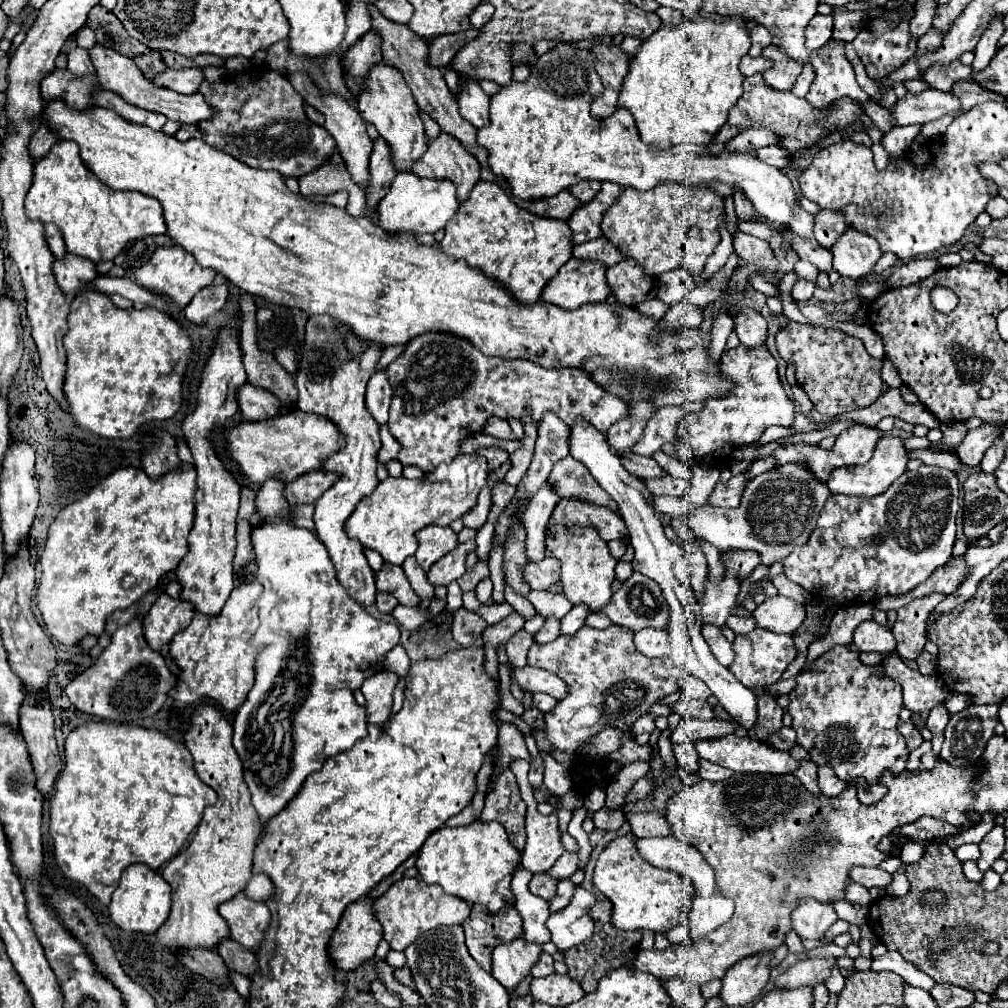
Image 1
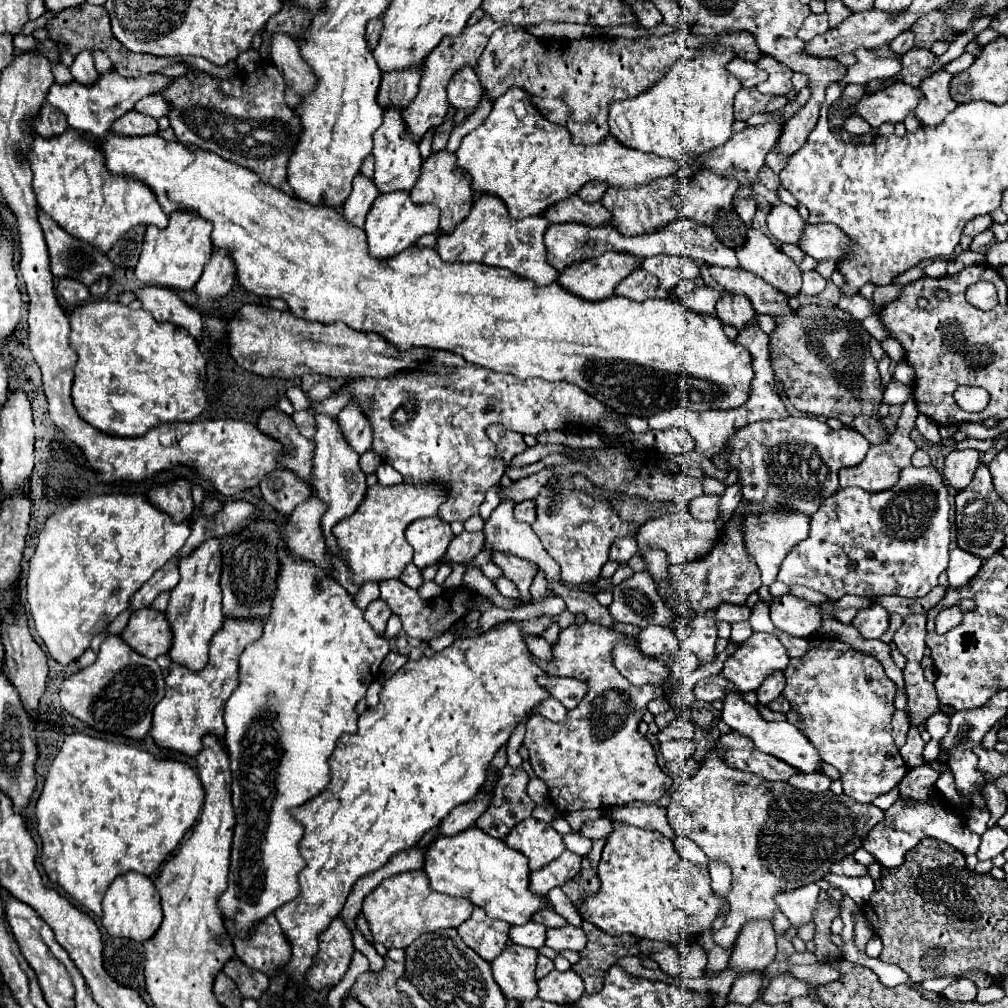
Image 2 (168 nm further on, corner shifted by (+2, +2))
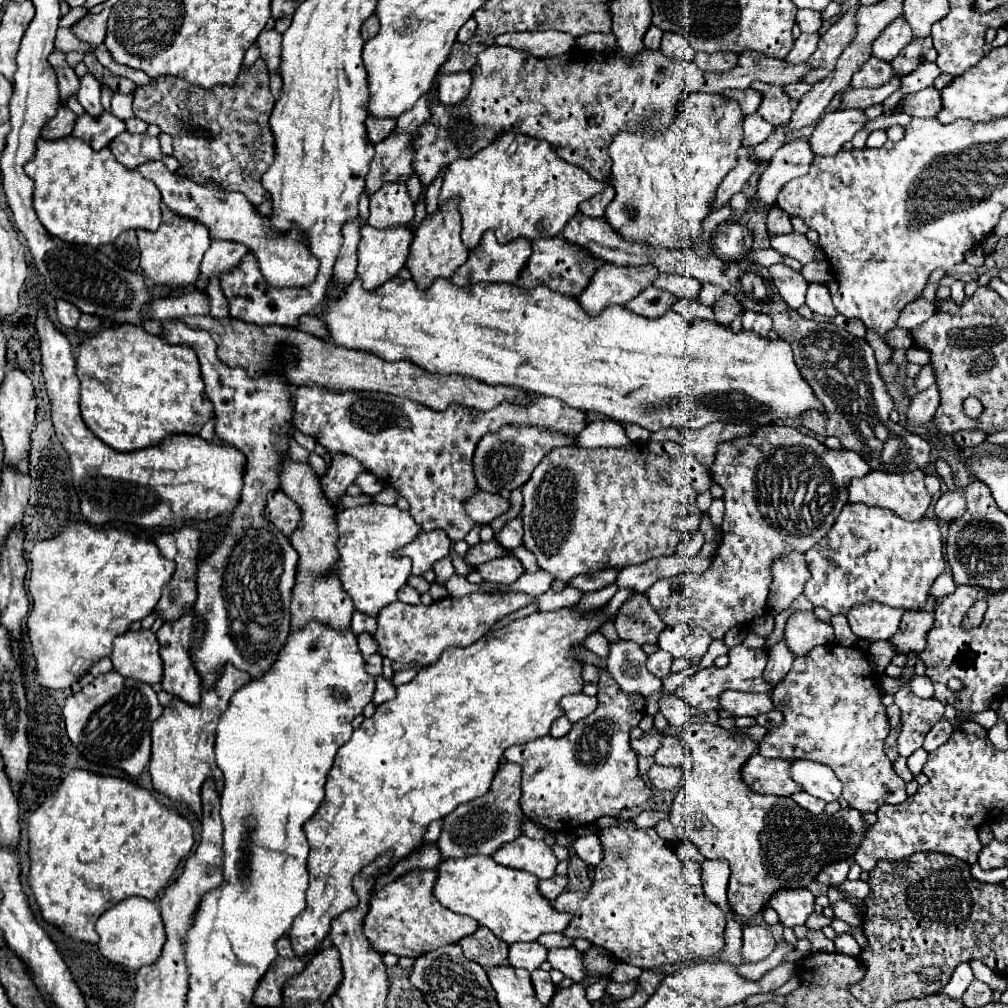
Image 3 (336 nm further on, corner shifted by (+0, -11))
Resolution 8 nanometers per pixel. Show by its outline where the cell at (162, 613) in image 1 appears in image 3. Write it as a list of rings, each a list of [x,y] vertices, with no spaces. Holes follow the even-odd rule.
[[[128,631],[114,639],[114,651],[110,653],[114,669],[122,677],[130,677],[148,685],[162,681],[160,645],[152,631]]]

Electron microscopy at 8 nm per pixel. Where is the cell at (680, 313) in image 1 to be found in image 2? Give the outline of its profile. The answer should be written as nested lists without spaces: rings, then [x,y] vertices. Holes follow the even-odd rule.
[[[700,286],[700,288],[694,288],[682,302],[692,310],[692,312],[698,312],[698,314],[714,314],[714,308],[716,308],[716,302],[720,298],[720,292],[716,292],[716,300],[714,300],[714,288],[710,286]]]

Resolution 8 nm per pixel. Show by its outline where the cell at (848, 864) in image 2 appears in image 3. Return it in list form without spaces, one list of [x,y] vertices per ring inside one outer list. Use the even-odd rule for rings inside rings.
[[[834,861],[830,865],[826,865],[820,873],[818,873],[818,881],[824,885],[838,885],[842,881],[846,881],[848,875],[848,861]]]

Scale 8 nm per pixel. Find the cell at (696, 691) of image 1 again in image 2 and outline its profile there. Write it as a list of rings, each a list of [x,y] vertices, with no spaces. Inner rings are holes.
[[[712,676],[712,678],[704,678],[702,682],[698,682],[694,686],[694,694],[702,702],[714,702],[714,700],[724,698],[724,690],[730,690],[730,688],[736,688],[736,686],[720,676]]]

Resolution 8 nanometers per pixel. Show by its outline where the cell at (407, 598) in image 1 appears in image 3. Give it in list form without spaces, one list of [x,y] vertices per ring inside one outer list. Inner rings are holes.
[[[566,587],[562,593],[546,591],[540,597],[532,597],[526,593],[470,593],[466,597],[444,597],[434,601],[432,605],[406,605],[396,601],[394,605],[388,605],[382,609],[378,615],[378,629],[376,629],[376,643],[378,643],[378,653],[382,657],[388,657],[390,661],[408,665],[408,663],[418,663],[418,665],[432,665],[438,661],[442,651],[446,647],[458,645],[458,647],[468,647],[474,641],[478,641],[494,623],[504,619],[506,615],[518,611],[520,607],[528,603],[538,603],[542,611],[554,611],[562,607],[572,607],[580,601],[582,591]]]

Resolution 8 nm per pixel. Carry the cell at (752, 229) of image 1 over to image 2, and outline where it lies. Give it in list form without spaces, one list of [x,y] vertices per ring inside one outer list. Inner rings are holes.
[[[748,196],[745,198],[736,199],[733,201],[734,210],[747,225],[748,228],[752,226],[752,219],[756,213],[756,201]]]

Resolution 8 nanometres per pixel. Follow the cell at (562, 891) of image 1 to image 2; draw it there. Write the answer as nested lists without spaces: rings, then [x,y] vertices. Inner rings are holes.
[[[546,902],[546,906],[544,906],[540,912],[536,912],[536,914],[532,916],[532,920],[544,924],[546,928],[560,928],[560,926],[566,924],[566,920],[554,910],[554,906],[552,906],[550,902]]]

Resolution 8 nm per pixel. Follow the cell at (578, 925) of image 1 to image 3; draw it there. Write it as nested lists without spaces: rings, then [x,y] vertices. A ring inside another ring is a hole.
[[[574,947],[566,949],[550,949],[548,951],[548,963],[562,971],[566,977],[572,979],[572,983],[582,983],[586,979],[586,969],[582,963],[582,953]]]

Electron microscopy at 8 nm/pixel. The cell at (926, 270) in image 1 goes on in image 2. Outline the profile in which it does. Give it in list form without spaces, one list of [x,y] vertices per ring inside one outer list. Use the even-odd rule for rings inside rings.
[[[934,260],[932,264],[924,266],[924,274],[926,276],[944,276],[946,274],[946,260]]]

